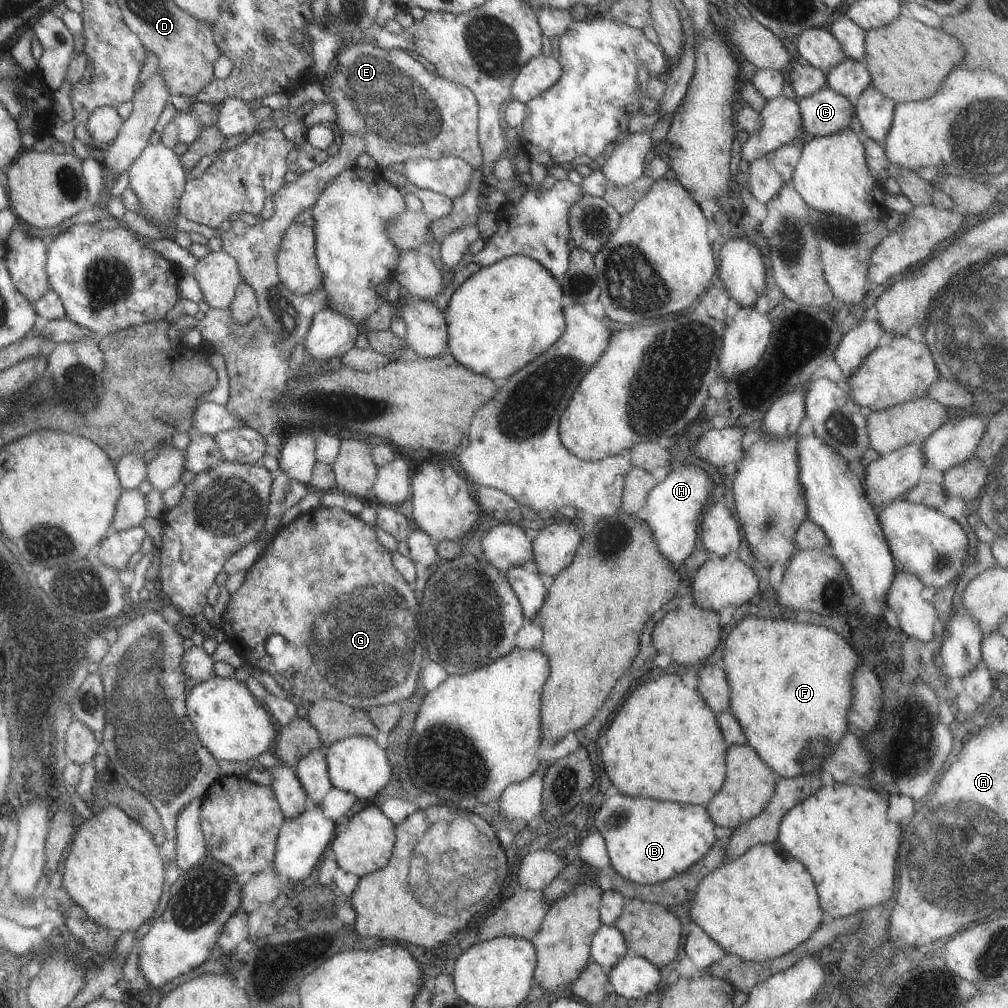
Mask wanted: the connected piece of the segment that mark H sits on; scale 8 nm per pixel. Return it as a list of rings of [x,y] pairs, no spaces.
[[[693,465],[679,466],[668,471],[661,482],[655,483],[655,486],[649,491],[643,506],[637,512],[634,512],[633,516],[640,518],[650,528],[657,550],[664,556],[664,559],[672,564],[673,568],[681,566],[691,550],[693,550],[695,540],[697,540],[695,530],[698,530],[699,514],[705,509],[707,505],[705,502],[707,502],[707,496],[710,494],[713,494],[713,483],[703,469]]]

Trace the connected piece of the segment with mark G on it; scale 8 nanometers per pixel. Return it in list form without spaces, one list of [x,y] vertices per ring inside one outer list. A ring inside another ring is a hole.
[[[316,507],[309,511],[297,515],[288,525],[283,525],[275,534],[270,538],[269,542],[265,544],[261,554],[257,560],[246,569],[245,580],[239,585],[239,588],[229,595],[229,600],[225,604],[222,611],[221,622],[219,624],[220,637],[225,639],[233,648],[238,656],[242,659],[243,664],[247,664],[249,669],[261,670],[268,672],[275,680],[275,682],[290,696],[290,699],[297,703],[308,706],[317,699],[326,698],[339,701],[354,709],[365,711],[369,707],[377,705],[386,705],[389,703],[398,703],[411,696],[413,689],[419,683],[417,672],[419,672],[419,664],[421,664],[421,630],[409,630],[409,610],[413,612],[415,608],[415,594],[411,592],[411,582],[408,583],[396,570],[393,568],[390,556],[391,553],[385,549],[375,536],[374,526],[367,525],[359,519],[358,516],[352,515],[339,507]],[[271,634],[279,634],[283,636],[283,640],[291,645],[291,648],[299,648],[299,672],[295,672],[295,676],[282,676],[275,671],[275,664],[271,661],[271,656],[265,653],[264,649],[265,640]]]

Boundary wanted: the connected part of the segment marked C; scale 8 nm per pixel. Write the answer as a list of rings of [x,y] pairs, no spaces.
[[[820,88],[805,98],[795,99],[802,122],[804,139],[824,137],[843,129],[851,122],[854,106],[847,97]]]

